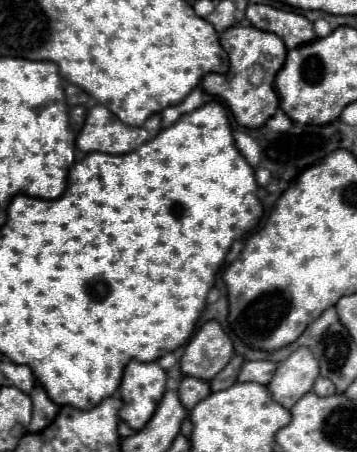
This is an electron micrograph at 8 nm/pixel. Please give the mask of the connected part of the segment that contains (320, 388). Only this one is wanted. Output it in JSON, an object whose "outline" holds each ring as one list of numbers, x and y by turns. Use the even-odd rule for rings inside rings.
{"outline":[[319,377,315,381,315,385,313,385,313,393,317,393,317,395,333,395,335,393,335,387,333,387,333,383,329,379]]}

